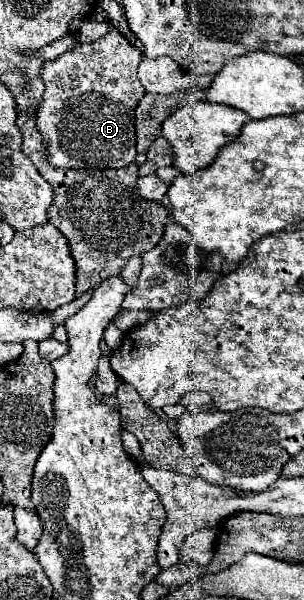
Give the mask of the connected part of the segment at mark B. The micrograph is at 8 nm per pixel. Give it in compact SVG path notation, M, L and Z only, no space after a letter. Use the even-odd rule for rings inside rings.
M111 29L93 43L79 43L75 49L45 61L43 83L45 93L37 109L37 129L43 135L47 159L61 169L121 169L135 161L135 107L145 95L137 77L141 63L139 49L135 49L117 29Z

